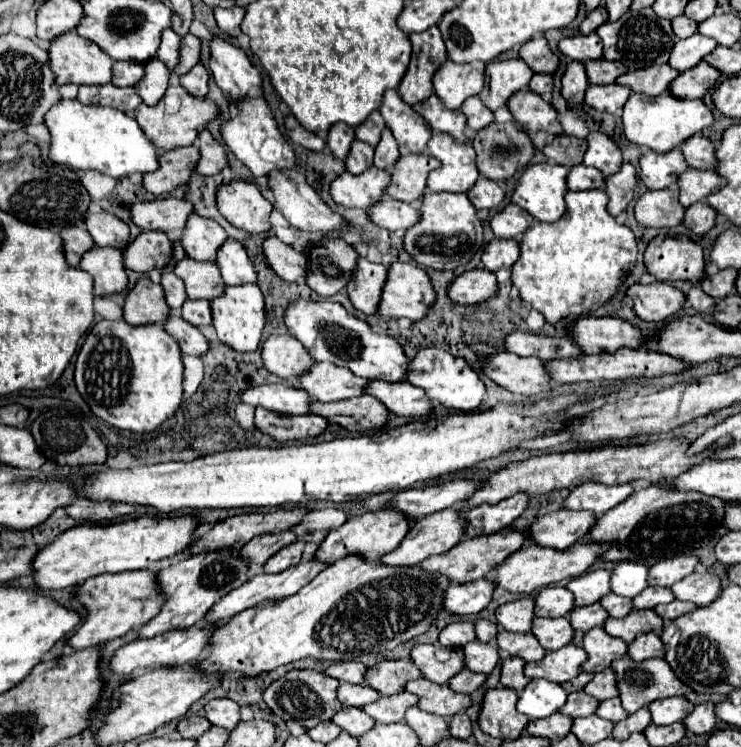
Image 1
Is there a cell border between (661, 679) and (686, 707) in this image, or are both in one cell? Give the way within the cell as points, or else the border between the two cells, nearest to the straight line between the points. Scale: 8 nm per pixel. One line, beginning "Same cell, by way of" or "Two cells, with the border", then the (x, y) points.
Two cells, with the border (649, 707), (649, 704), (651, 704), (651, 702), (660, 701), (660, 699), (685, 695)

